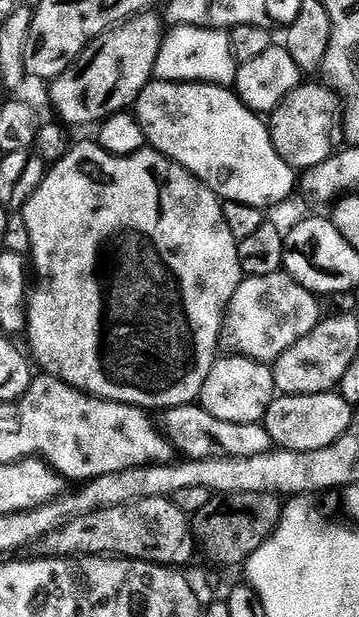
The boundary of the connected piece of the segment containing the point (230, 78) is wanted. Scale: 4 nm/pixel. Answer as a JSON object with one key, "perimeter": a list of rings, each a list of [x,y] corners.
{"perimeter":[[[176,25],[167,32],[160,47],[154,72],[156,79],[173,81],[199,81],[232,85],[236,81],[238,60],[232,54],[229,32],[211,31],[208,25]]]}

